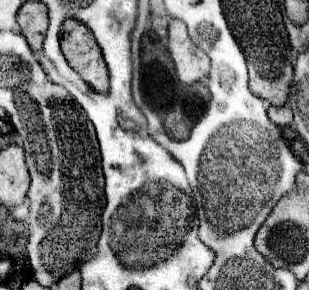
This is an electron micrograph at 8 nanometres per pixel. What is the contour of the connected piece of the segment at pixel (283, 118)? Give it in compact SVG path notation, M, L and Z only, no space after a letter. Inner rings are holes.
M285 104L281 108L275 108L271 106L267 110L269 114L269 120L273 120L273 124L279 124L279 128L285 128L285 126L291 126L291 120L293 120L293 114L291 114L291 108Z

